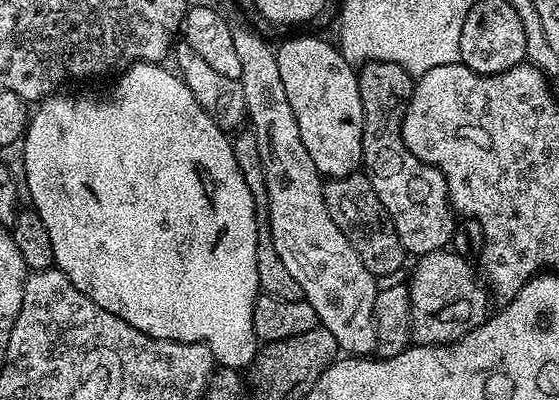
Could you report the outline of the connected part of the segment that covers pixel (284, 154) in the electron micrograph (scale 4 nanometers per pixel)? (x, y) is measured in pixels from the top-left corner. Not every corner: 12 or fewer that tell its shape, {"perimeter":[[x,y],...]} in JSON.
{"perimeter":[[232,29],[276,254],[339,349],[380,344],[374,273],[324,206],[277,51]]}

